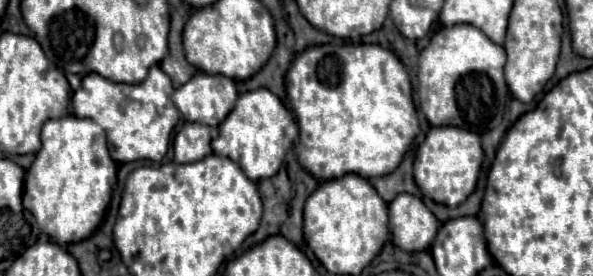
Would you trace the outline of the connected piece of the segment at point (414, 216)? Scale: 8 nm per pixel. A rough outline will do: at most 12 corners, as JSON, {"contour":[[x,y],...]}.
{"contour":[[422,199],[390,203],[392,243],[426,251],[440,221]]}

